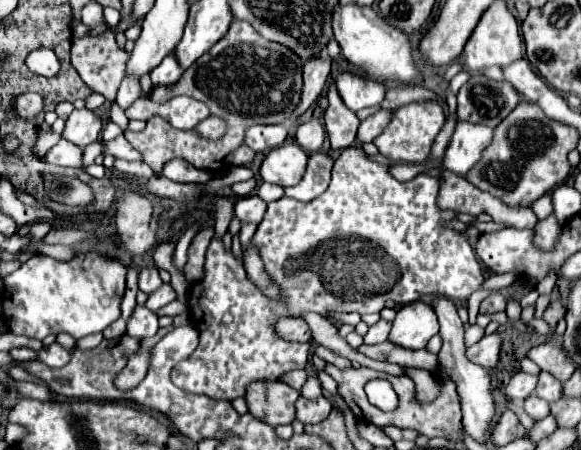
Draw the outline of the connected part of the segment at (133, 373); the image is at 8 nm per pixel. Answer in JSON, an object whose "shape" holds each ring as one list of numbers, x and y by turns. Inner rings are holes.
{"shape":[[167,327,167,329,159,329,153,337,145,337,141,341,141,353,139,355,133,355,127,365,119,371,119,375,115,377,115,387,117,389,131,389,135,387,147,373,147,365,149,365,149,359,147,359,147,353,151,349,151,345,155,345,167,331,171,331,173,327]]}

